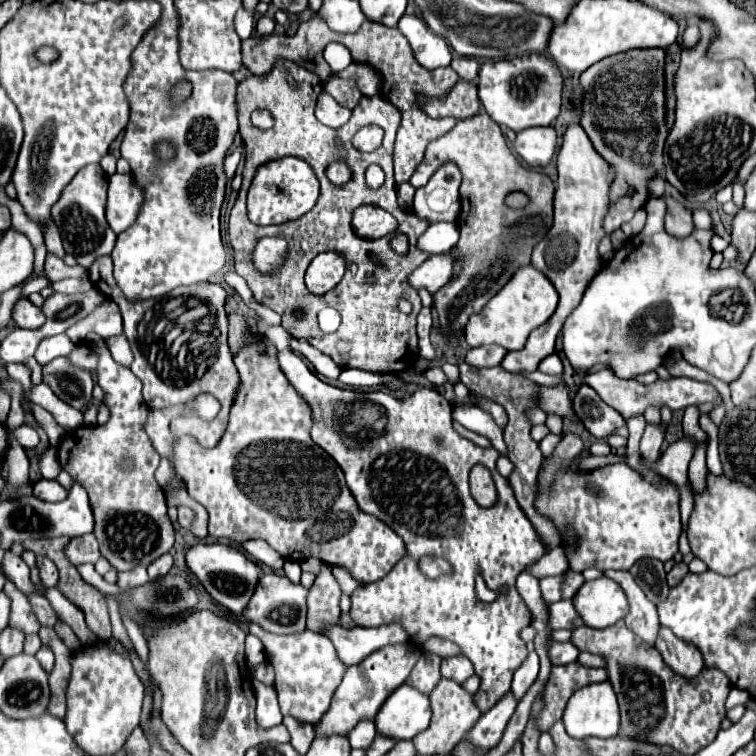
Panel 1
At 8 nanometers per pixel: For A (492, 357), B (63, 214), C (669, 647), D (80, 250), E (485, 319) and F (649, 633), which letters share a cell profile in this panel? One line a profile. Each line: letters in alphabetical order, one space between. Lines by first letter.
A
B D
C
E
F

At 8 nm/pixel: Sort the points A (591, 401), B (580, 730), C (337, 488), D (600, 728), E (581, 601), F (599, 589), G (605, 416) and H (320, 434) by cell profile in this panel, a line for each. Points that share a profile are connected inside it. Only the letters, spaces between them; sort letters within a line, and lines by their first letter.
A G
B D
C
E F
H

